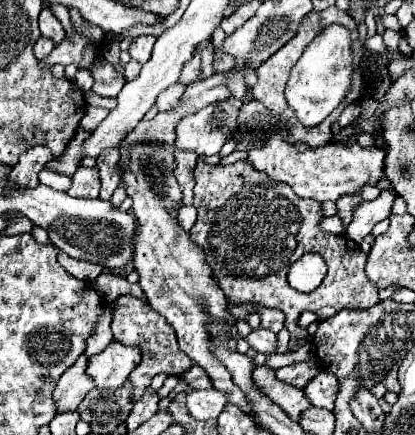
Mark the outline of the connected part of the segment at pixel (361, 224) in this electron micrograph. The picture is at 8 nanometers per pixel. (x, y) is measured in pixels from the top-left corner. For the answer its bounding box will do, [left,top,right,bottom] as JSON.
[346,187,396,243]

